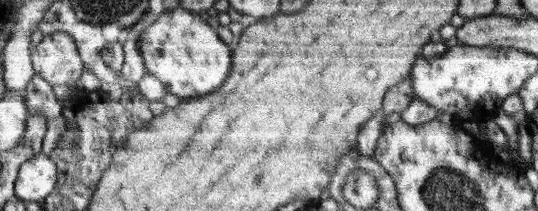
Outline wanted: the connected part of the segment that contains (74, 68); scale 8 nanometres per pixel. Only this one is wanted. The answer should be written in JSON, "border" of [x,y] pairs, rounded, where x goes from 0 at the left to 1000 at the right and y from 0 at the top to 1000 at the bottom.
{"border":[[[130,152],[82,166],[61,242],[65,336],[89,393],[126,412],[160,346],[143,194]]]}

